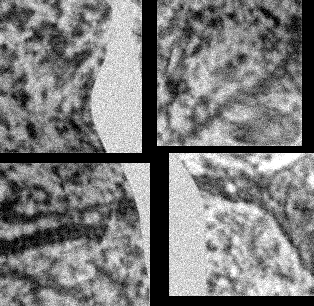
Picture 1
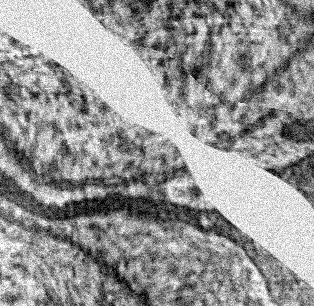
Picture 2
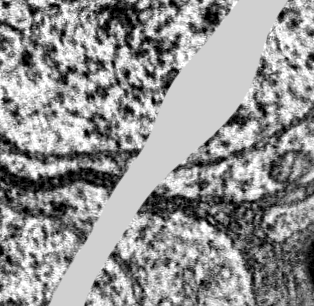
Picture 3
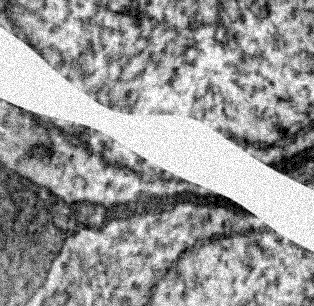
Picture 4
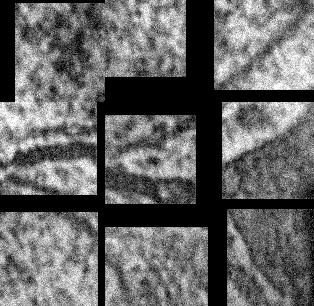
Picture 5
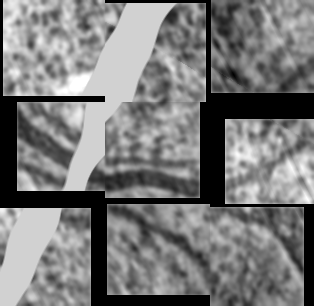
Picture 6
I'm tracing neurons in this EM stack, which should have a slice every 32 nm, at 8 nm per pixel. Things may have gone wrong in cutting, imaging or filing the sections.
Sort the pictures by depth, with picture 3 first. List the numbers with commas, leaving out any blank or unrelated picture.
3, 6, 1, 2, 5, 4

